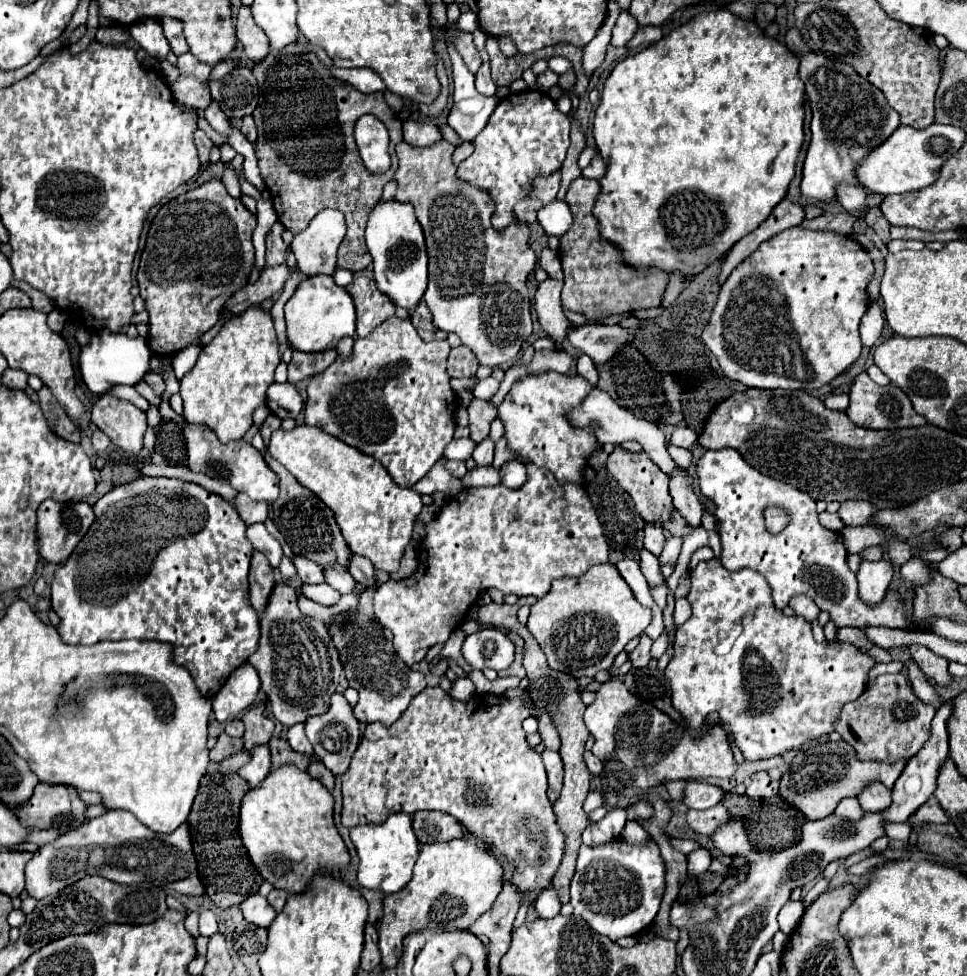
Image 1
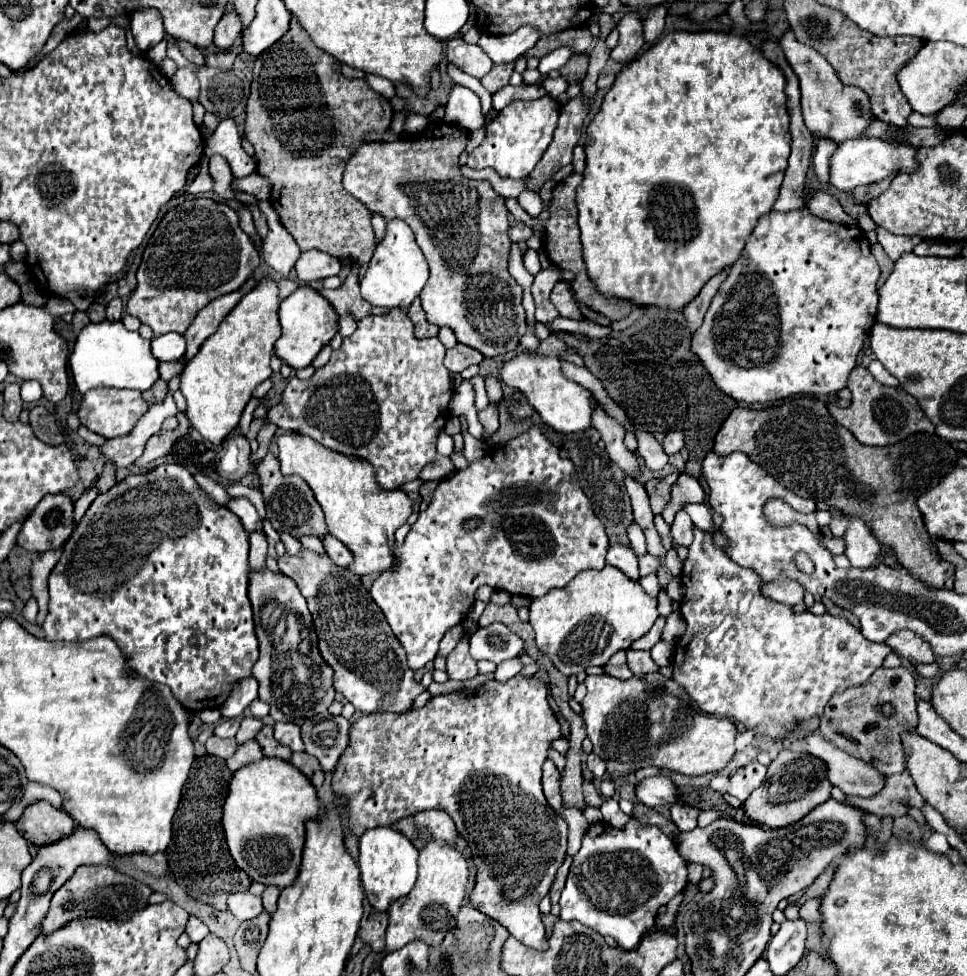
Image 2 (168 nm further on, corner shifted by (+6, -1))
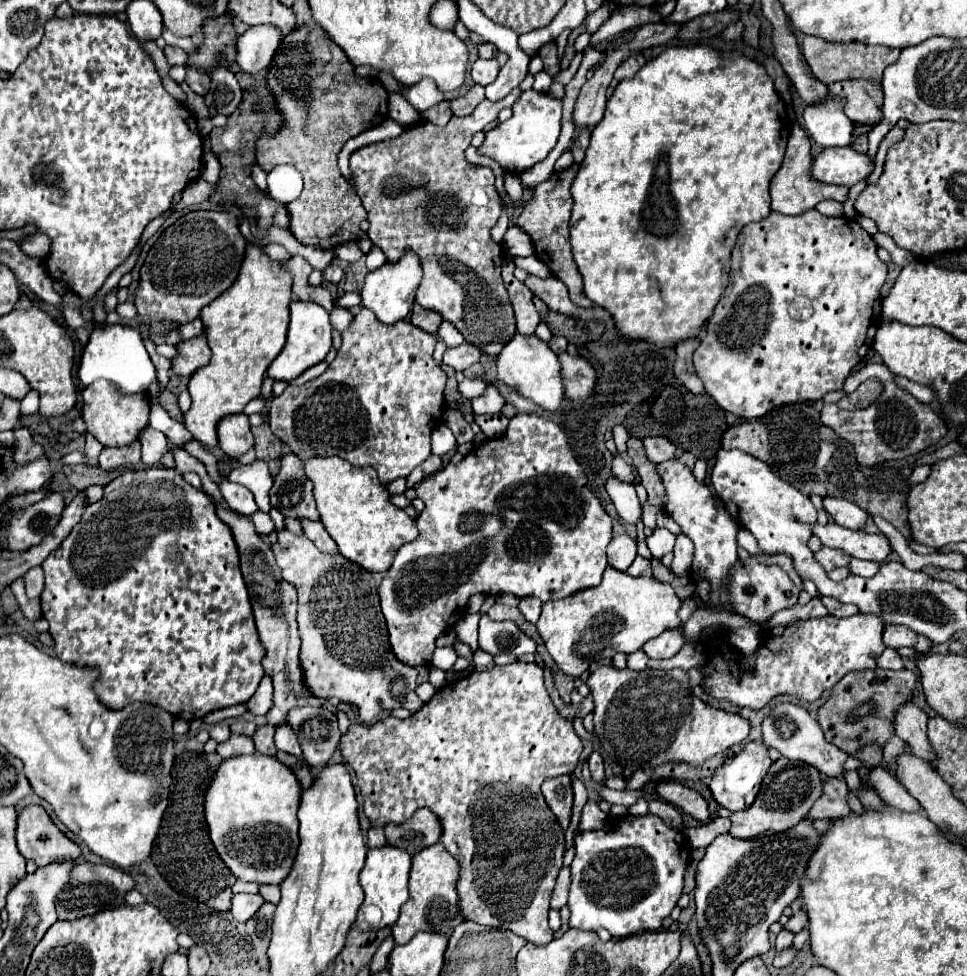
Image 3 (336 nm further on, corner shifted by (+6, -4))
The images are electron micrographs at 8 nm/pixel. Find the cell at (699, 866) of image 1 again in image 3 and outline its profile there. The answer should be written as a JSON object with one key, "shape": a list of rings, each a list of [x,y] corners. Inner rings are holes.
{"shape":[[[623,815],[607,819],[599,831],[581,831],[575,837],[575,859],[571,863],[571,891],[569,891],[569,925],[583,931],[597,931],[605,927],[615,939],[623,939],[641,931],[657,931],[665,917],[675,909],[683,893],[683,873],[689,857],[689,841],[683,831],[669,827],[657,815]]]}

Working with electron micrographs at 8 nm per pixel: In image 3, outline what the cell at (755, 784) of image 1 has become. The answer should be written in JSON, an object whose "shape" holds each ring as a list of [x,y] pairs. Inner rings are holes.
{"shape":[[[751,741],[747,743],[735,757],[727,759],[721,767],[715,769],[711,781],[709,781],[709,789],[713,793],[713,799],[729,809],[729,811],[745,811],[747,807],[753,805],[757,793],[759,793],[759,787],[761,787],[761,781],[763,777],[767,775],[767,769],[771,767],[771,759],[769,759],[769,753],[767,753],[767,747],[763,743],[757,743],[757,741]]]}

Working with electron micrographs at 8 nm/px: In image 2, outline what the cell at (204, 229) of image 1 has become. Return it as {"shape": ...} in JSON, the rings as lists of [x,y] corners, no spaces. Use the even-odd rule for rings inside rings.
{"shape":[[[209,198],[187,200],[167,210],[161,222],[157,224],[153,236],[149,238],[137,270],[137,288],[127,300],[127,314],[151,326],[153,338],[159,338],[167,332],[185,334],[201,308],[205,308],[211,300],[223,294],[239,290],[245,284],[245,280],[253,274],[253,270],[259,266],[259,262],[259,252],[255,250],[251,238],[241,230],[239,216],[231,206]]]}

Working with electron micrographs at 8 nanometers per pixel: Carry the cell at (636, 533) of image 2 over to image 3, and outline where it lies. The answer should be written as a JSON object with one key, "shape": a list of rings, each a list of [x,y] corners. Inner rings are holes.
{"shape":[[[611,475],[605,481],[605,489],[607,489],[619,517],[627,523],[637,523],[639,515],[641,515],[641,505],[639,505],[639,497],[635,491],[635,483],[621,481],[619,477]]]}

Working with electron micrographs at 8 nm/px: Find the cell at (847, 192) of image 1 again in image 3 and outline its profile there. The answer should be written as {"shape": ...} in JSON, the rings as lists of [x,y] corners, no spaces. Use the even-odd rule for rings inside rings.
{"shape":[[[827,93],[819,103],[811,103],[803,111],[805,129],[821,147],[849,145],[853,121],[843,111],[843,99]]]}

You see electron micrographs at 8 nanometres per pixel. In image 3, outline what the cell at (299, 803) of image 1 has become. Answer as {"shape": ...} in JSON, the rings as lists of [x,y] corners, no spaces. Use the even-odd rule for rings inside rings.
{"shape":[[[237,755],[217,765],[205,795],[205,821],[211,843],[237,879],[279,885],[289,875],[299,847],[299,797],[301,787],[293,771],[275,757]]]}

